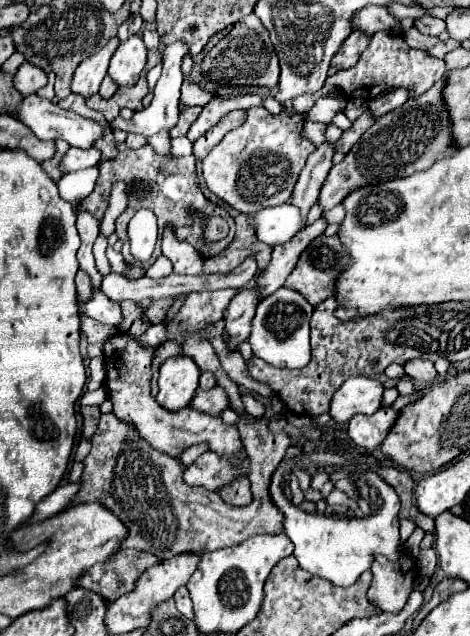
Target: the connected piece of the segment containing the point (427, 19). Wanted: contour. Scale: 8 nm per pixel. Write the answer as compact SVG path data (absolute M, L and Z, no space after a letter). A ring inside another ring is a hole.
M420 16L414 20L414 28L418 28L422 34L430 34L430 36L438 36L440 32L446 30L444 20L434 18L434 16ZM418 20L420 20L420 28L418 28Z

